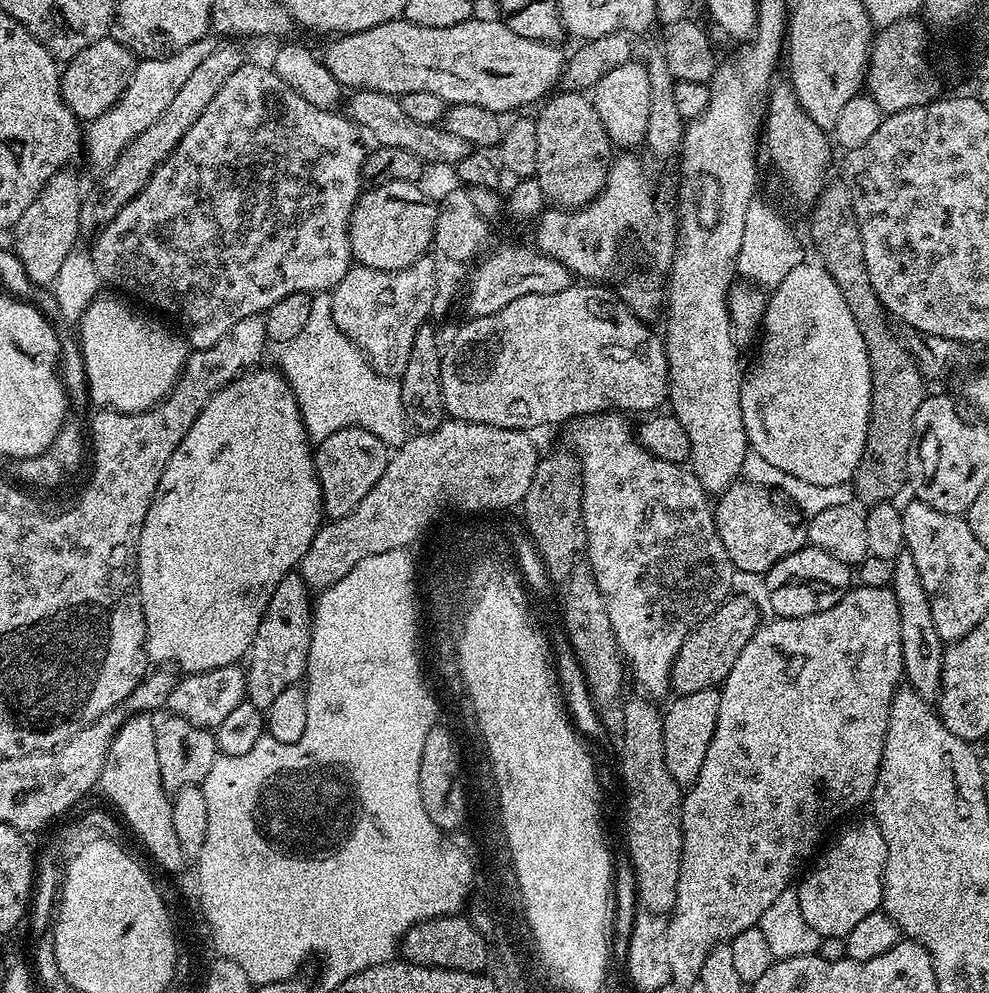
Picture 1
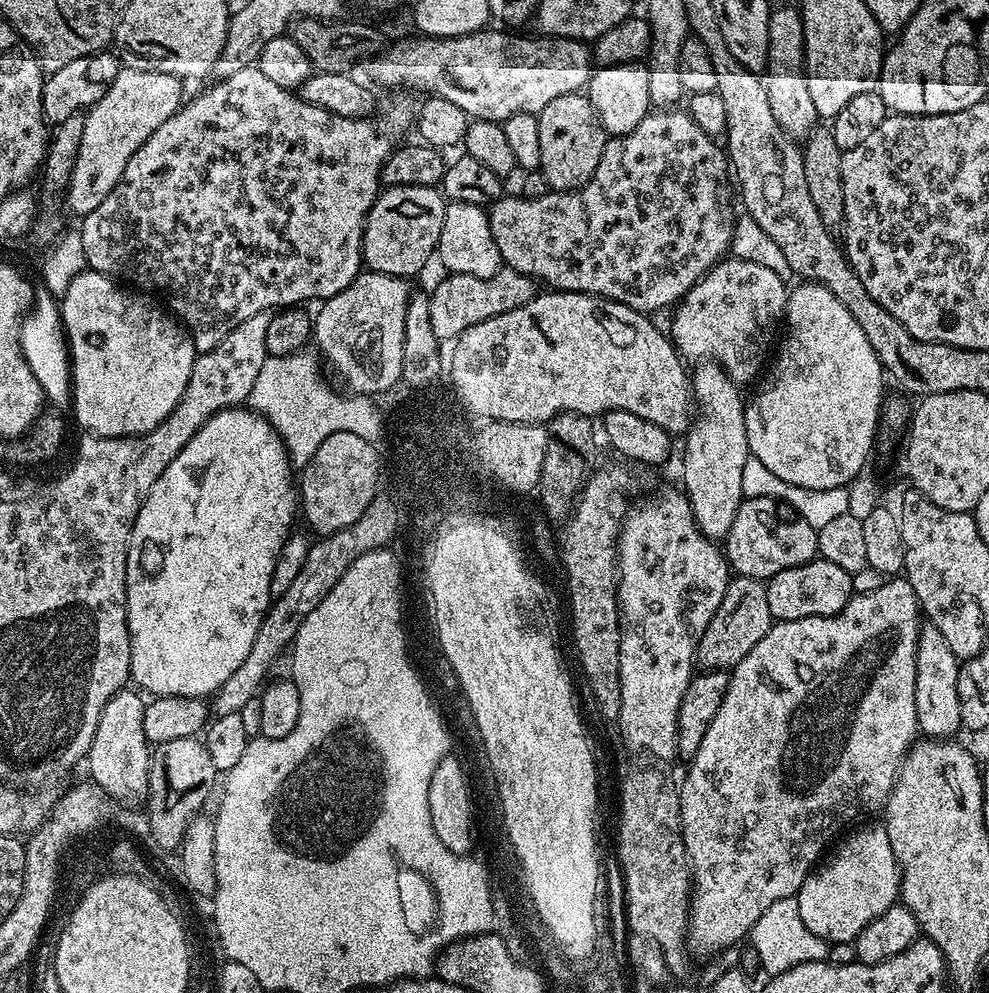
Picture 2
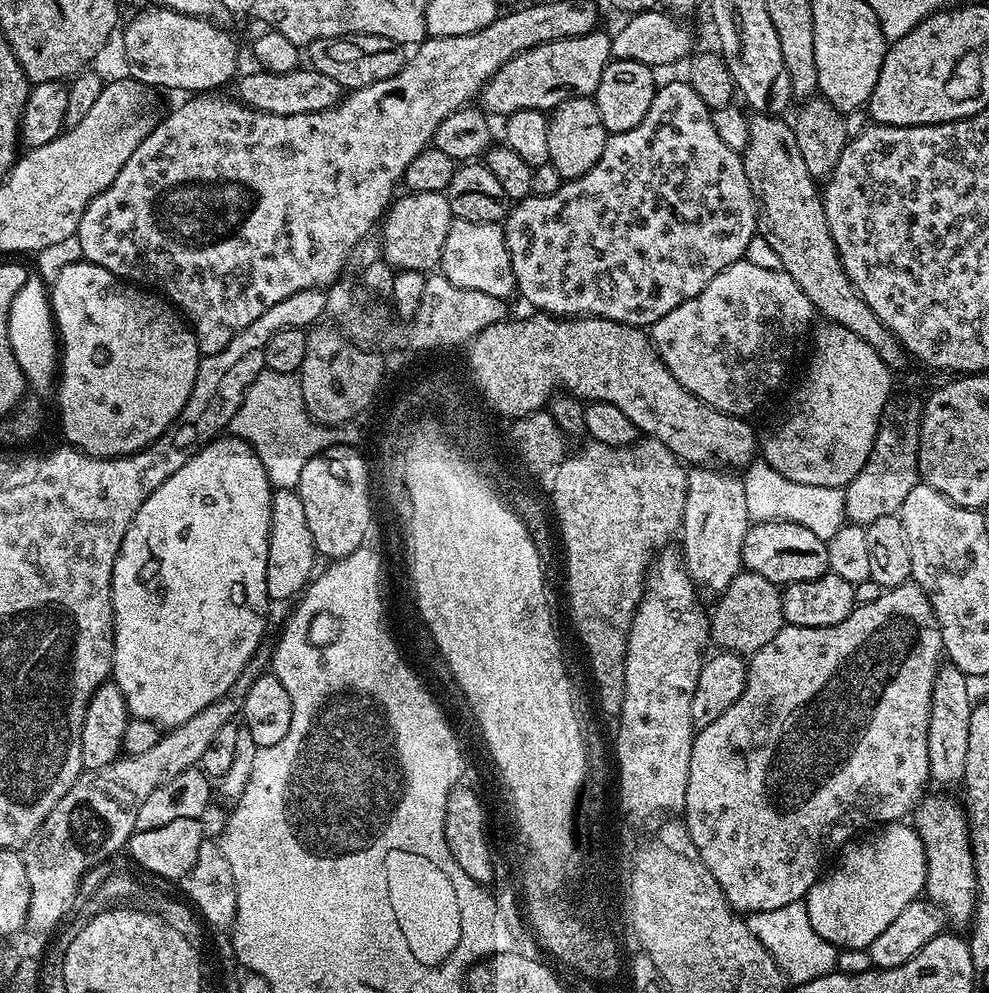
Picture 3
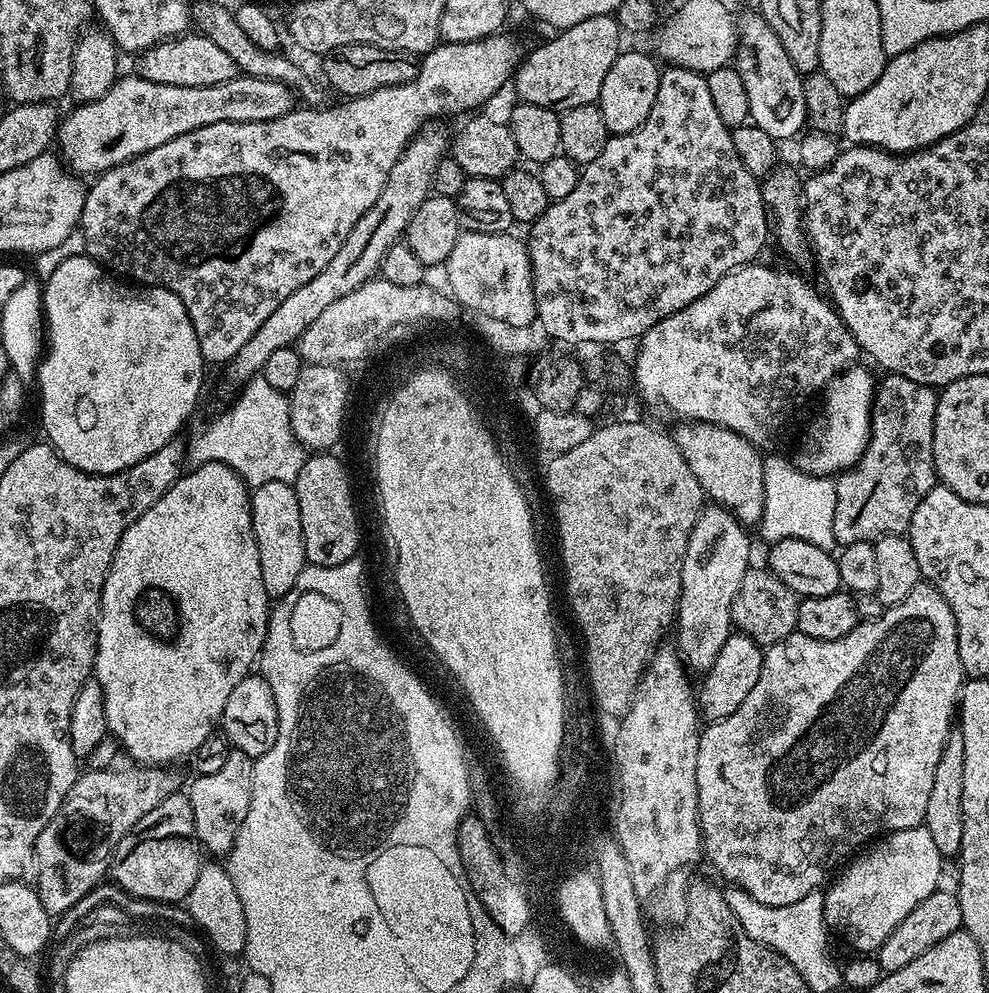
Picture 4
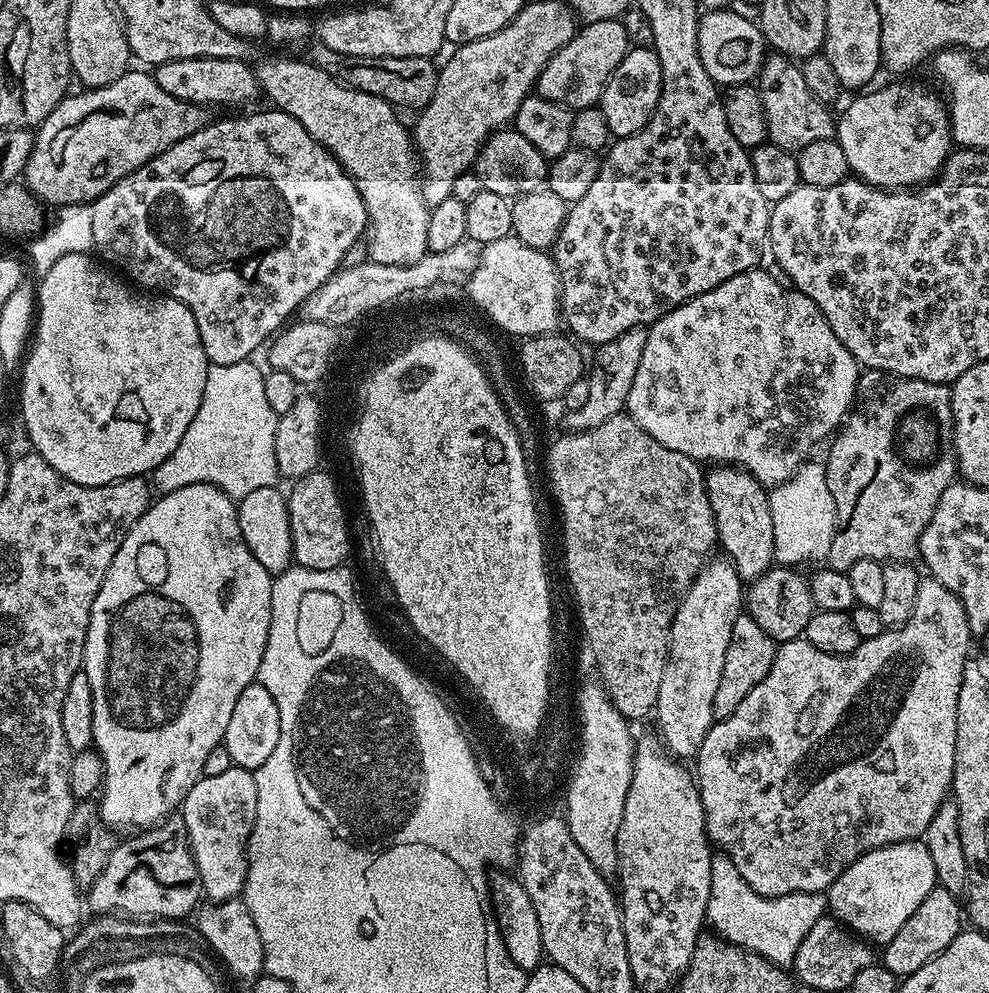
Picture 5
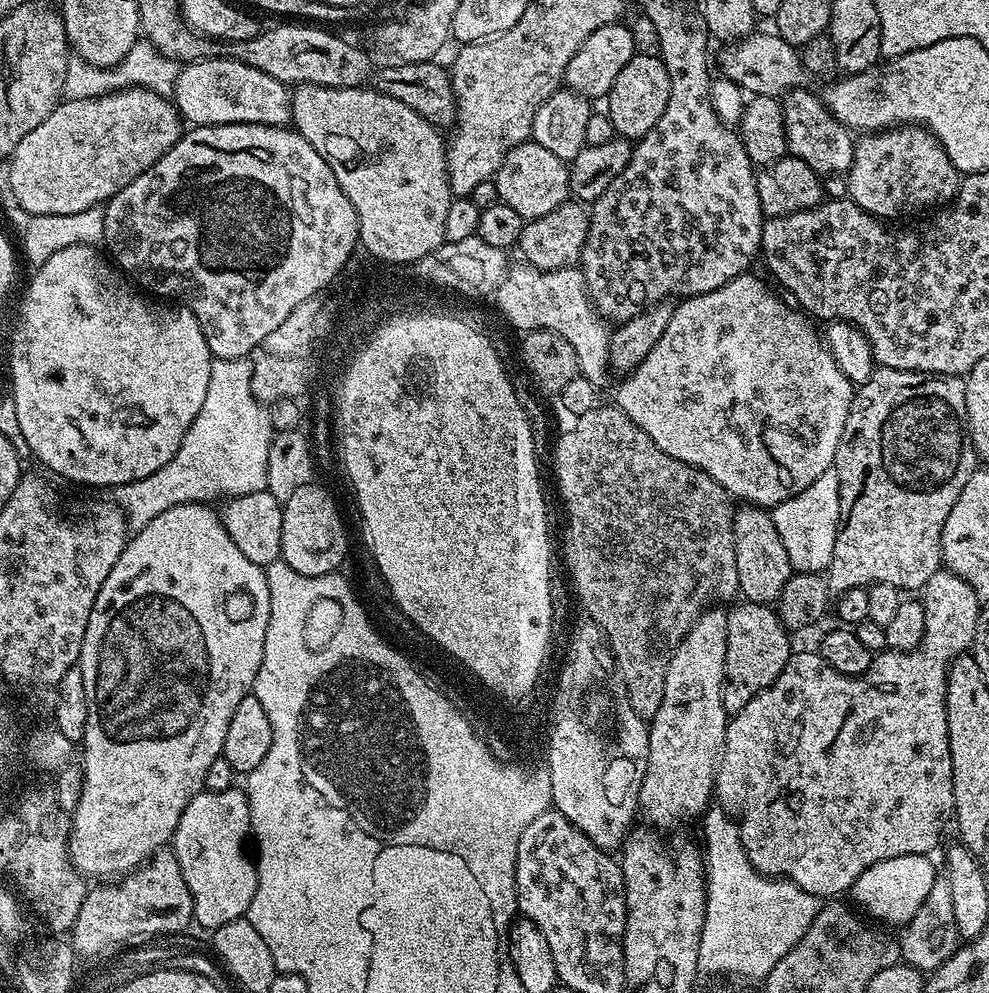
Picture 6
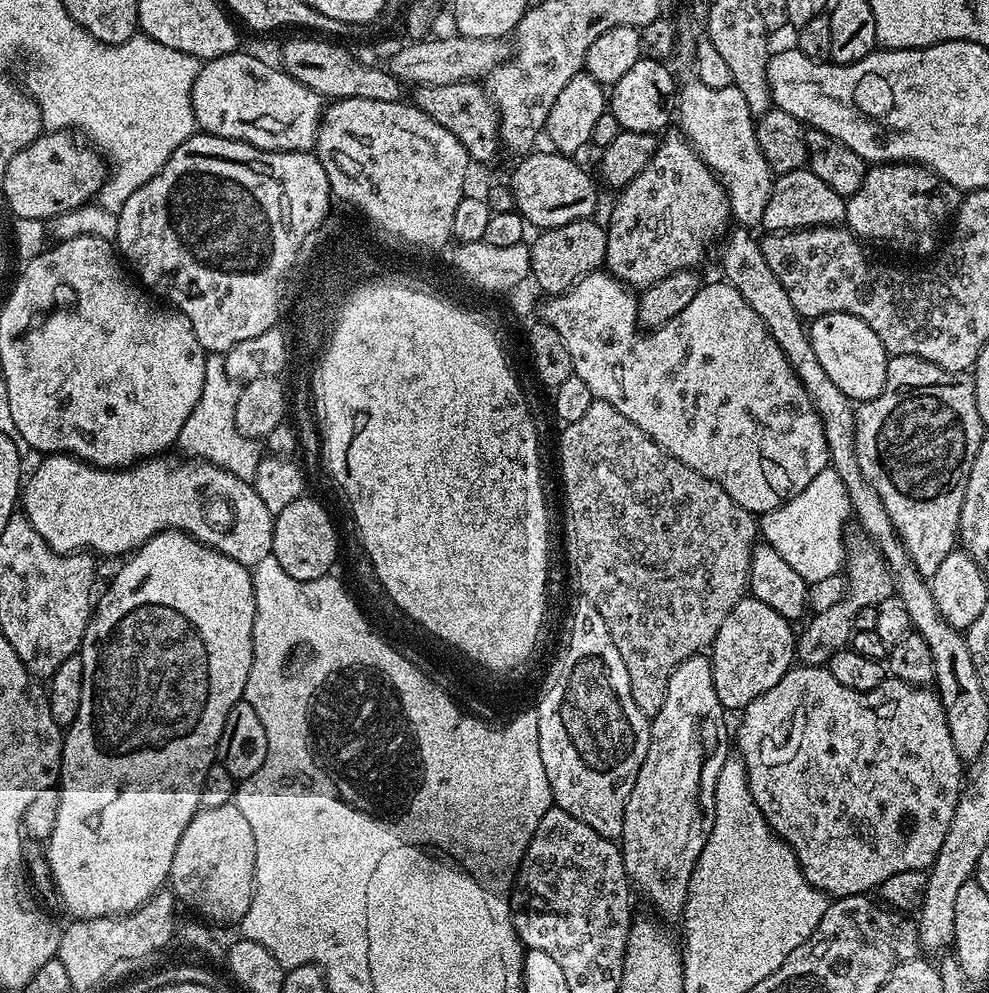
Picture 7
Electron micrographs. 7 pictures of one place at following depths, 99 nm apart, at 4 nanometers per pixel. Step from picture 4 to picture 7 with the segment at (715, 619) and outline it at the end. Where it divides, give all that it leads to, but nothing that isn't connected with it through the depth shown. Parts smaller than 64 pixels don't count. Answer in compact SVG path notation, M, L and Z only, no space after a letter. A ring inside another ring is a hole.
M704 654L688 656L676 667L674 674L670 674L666 702L662 702L662 710L651 717L652 741L646 750L642 770L638 770L634 790L630 790L630 802L626 802L620 835L624 869L635 891L644 892L645 898L668 916L679 917L683 913L690 878L714 826L716 783L722 774L722 766L730 759L730 728L728 732L724 716L726 709L718 702L714 690L711 659Z

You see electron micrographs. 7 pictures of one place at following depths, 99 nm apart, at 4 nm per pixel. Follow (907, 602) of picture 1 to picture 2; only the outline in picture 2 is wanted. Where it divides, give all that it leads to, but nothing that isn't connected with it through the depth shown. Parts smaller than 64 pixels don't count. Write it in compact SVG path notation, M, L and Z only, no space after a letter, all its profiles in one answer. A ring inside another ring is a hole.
M921 623L918 634L918 654L916 655L916 673L914 674L914 706L916 707L916 726L925 737L934 740L947 740L955 737L962 728L962 706L958 702L958 674L961 661L957 660L954 650L950 650L946 638L938 631L938 626Z

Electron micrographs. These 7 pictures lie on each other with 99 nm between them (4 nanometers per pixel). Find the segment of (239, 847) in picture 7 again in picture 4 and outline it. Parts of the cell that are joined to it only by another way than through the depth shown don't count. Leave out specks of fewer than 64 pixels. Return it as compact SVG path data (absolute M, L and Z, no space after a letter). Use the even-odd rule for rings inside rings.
M229 749L227 760L215 775L199 775L188 790L191 808L194 810L196 836L201 847L214 854L227 855L236 840L236 832L246 818L253 794L253 757L242 751Z

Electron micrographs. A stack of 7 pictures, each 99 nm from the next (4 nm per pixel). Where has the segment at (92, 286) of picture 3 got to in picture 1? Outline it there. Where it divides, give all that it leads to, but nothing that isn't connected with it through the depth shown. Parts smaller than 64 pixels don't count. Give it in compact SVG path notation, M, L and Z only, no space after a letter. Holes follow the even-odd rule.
M103 296L93 300L78 321L78 343L84 356L91 403L114 412L145 412L160 403L176 385L176 379L180 377L184 363L188 361L190 345L175 327L167 328L162 321L131 308L127 299L115 300L112 296Z

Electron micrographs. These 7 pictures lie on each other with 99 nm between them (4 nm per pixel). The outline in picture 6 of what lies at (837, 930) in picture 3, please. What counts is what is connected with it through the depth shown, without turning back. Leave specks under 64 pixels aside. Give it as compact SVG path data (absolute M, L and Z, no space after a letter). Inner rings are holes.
M903 856L902 858L886 858L886 862L874 862L870 870L862 870L862 874L854 882L850 890L855 907L865 917L884 926L903 926L918 914L918 906L926 902L926 894L930 894L930 886L938 878L938 868L931 864L928 856Z

